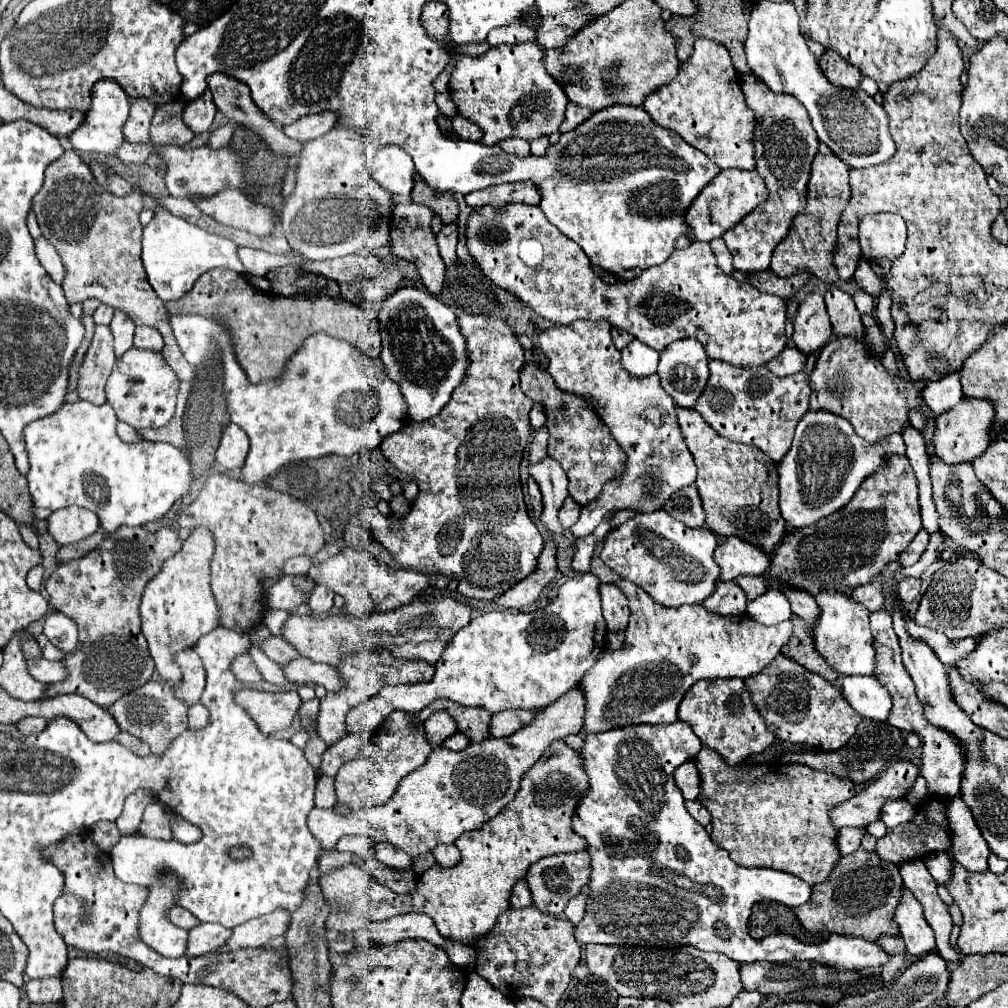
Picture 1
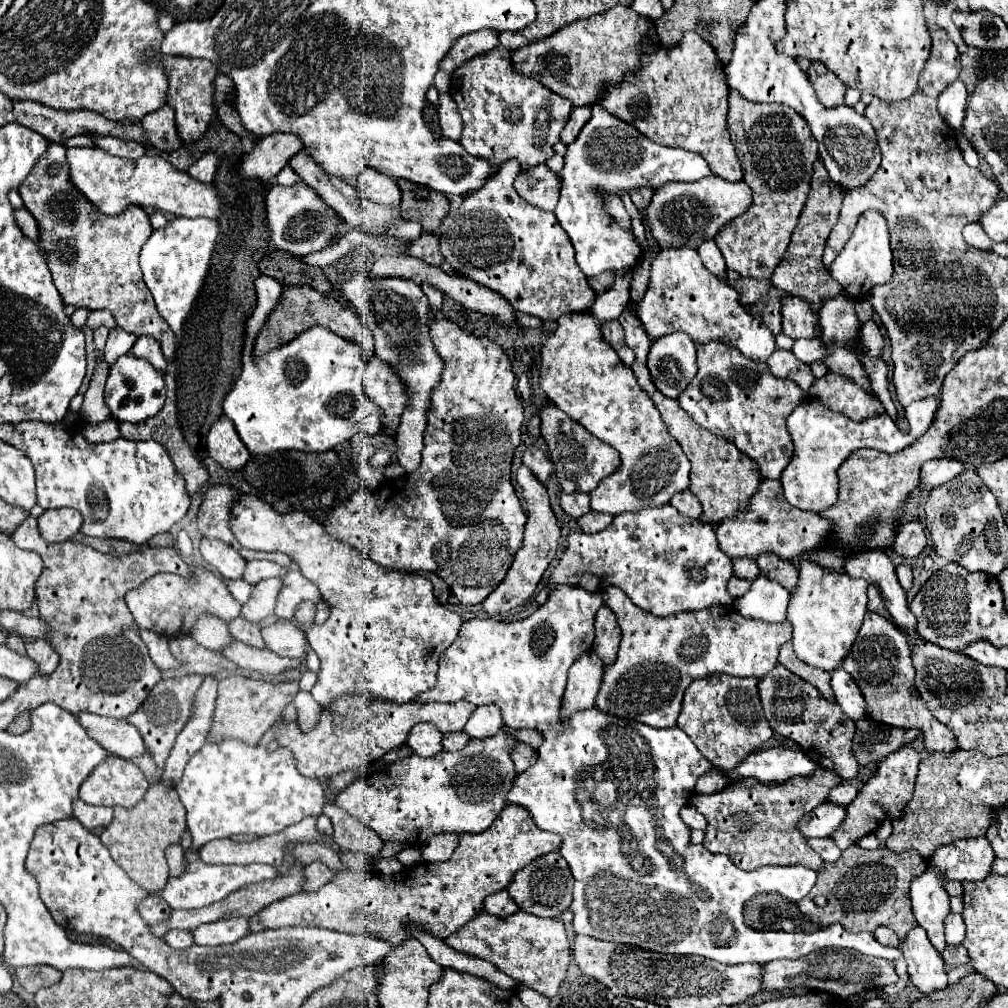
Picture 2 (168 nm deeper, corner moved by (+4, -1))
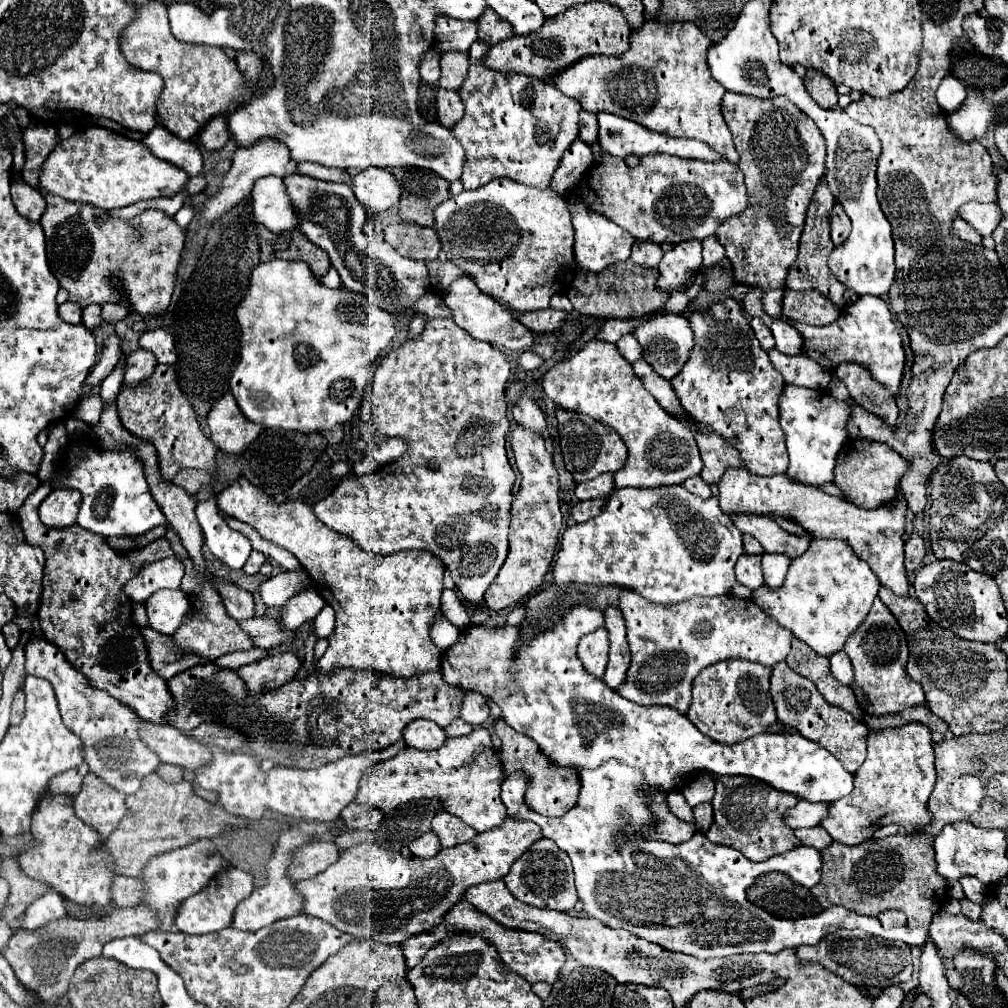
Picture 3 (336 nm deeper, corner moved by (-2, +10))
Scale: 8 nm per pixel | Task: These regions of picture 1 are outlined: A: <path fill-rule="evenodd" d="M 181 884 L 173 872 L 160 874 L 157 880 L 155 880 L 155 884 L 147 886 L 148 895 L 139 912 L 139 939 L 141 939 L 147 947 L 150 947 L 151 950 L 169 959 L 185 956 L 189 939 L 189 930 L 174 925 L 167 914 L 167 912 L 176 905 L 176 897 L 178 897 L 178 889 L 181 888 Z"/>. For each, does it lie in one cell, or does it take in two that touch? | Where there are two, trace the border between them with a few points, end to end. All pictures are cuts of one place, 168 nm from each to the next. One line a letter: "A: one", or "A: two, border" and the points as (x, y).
A: one

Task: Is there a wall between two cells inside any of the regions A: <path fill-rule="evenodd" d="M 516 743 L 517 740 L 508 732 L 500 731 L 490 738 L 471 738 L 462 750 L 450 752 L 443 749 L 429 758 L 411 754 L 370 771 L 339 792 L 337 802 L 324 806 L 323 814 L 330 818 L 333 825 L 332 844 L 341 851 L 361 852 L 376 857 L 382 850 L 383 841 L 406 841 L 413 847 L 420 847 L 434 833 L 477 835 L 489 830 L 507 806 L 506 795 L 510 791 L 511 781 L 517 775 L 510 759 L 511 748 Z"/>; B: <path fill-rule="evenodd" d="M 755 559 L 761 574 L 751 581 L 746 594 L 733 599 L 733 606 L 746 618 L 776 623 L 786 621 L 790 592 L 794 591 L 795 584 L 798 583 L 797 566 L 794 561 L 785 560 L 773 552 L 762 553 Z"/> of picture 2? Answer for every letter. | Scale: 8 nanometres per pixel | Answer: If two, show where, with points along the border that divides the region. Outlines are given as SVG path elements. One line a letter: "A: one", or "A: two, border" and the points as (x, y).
A: two, border (337, 801), (337, 804), (343, 810), (370, 827), (382, 841)
B: two, border (761, 574), (763, 573), (775, 579), (789, 593)

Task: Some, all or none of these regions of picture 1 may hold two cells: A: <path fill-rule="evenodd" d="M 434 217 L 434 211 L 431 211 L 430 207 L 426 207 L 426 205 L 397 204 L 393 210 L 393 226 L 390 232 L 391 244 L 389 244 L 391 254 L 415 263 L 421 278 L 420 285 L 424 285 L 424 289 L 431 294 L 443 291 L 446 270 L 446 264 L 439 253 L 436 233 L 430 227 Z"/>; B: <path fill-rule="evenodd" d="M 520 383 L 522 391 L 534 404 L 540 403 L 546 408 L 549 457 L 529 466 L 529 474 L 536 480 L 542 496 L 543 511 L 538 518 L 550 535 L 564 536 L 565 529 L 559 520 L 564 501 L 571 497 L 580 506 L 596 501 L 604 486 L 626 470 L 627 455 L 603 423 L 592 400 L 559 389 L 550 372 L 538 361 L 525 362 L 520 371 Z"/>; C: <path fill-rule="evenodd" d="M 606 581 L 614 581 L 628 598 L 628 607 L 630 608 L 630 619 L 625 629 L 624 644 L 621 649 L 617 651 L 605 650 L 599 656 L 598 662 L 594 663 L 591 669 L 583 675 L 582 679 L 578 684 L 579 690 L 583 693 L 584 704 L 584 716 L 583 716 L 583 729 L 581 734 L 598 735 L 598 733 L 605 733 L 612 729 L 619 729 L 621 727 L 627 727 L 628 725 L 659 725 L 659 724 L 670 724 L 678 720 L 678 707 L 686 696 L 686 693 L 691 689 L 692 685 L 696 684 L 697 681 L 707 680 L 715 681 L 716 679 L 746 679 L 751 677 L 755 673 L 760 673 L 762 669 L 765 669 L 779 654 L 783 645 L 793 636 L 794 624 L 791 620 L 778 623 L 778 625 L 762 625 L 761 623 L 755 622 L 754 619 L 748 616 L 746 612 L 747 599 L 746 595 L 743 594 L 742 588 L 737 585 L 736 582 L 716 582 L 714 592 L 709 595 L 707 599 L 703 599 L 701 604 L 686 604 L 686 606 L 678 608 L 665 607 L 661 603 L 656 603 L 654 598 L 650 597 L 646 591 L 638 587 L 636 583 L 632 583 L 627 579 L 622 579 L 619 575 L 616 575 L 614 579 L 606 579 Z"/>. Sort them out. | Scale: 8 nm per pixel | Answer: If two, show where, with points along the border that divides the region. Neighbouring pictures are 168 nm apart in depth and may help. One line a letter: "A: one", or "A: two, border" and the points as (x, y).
A: one
B: two, border (549, 457), (553, 458), (565, 473), (569, 496)
C: two, border (700, 606), (703, 606), (708, 611), (724, 616), (729, 614), (746, 614)

